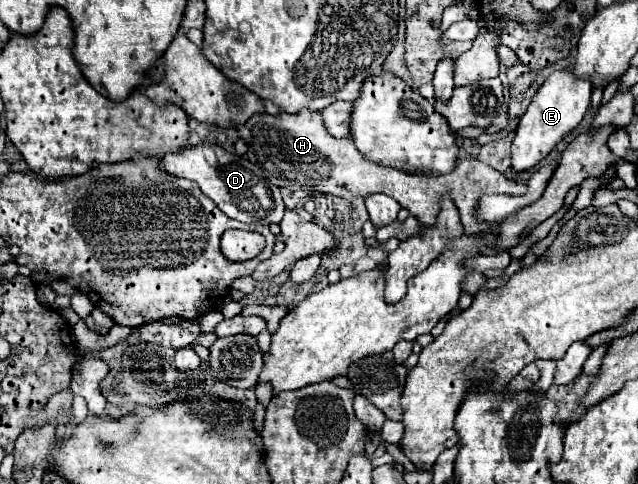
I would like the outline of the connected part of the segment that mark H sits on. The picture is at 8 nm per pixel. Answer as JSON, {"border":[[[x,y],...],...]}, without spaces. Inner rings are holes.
{"border":[[[309,109],[289,115],[253,115],[245,125],[237,127],[239,137],[247,143],[247,157],[253,165],[257,165],[267,179],[279,189],[289,191],[307,191],[307,193],[331,193],[335,197],[353,199],[365,197],[373,193],[385,193],[399,201],[421,225],[433,227],[437,223],[437,215],[441,209],[441,197],[447,195],[455,203],[461,215],[461,223],[465,227],[465,235],[489,233],[491,225],[477,219],[477,205],[481,195],[503,193],[503,195],[523,195],[527,187],[519,181],[507,179],[499,171],[477,159],[463,159],[457,163],[455,171],[447,175],[413,175],[407,171],[397,171],[389,167],[381,167],[377,163],[369,163],[355,147],[351,137],[335,139],[327,133],[321,113],[313,113]]]}

